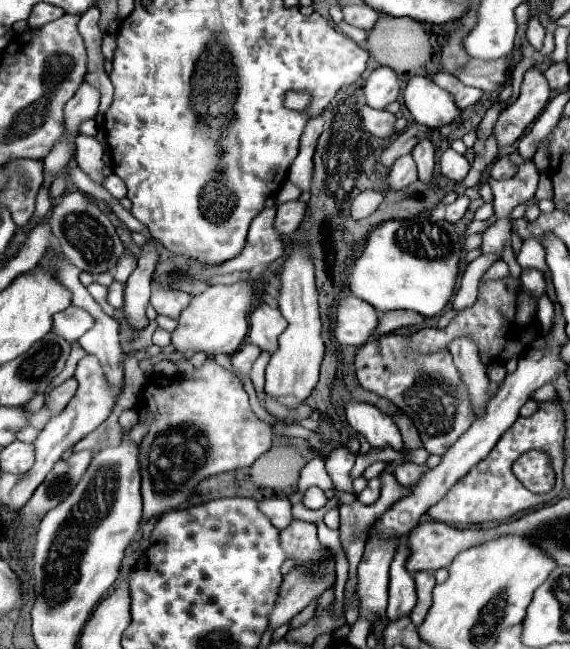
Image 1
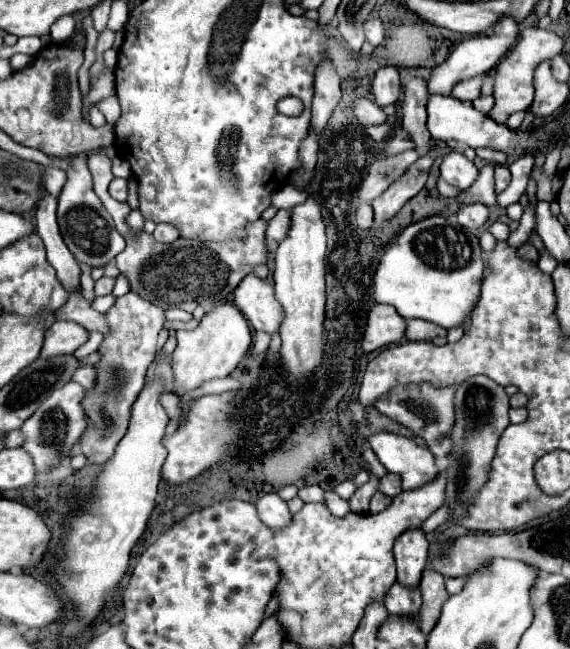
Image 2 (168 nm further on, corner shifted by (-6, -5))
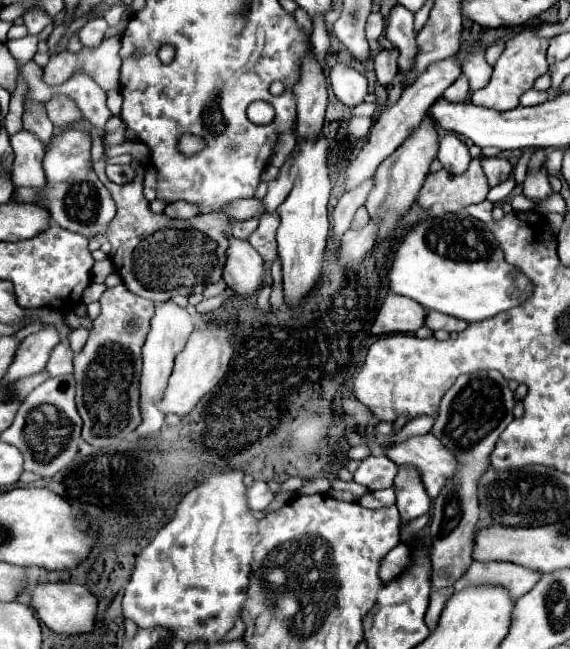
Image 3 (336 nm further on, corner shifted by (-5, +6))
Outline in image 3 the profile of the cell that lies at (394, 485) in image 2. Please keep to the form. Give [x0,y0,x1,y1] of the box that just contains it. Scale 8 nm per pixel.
[353,455,397,491]

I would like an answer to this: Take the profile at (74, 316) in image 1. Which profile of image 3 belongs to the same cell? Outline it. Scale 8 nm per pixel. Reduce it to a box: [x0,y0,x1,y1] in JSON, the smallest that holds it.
[1,325,61,385]

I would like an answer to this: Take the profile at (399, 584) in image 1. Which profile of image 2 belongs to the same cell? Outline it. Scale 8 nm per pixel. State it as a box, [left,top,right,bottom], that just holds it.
[394,528,428,586]

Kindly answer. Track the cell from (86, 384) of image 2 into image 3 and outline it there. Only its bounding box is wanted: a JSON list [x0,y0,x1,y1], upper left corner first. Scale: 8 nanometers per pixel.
[71,327,87,353]

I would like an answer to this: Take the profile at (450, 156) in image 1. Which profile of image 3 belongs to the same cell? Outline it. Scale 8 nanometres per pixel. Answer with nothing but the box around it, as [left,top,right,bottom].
[437,133,471,175]

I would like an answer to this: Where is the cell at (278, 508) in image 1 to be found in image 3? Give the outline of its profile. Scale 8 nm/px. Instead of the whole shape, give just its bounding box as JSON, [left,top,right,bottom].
[247,481,275,511]

